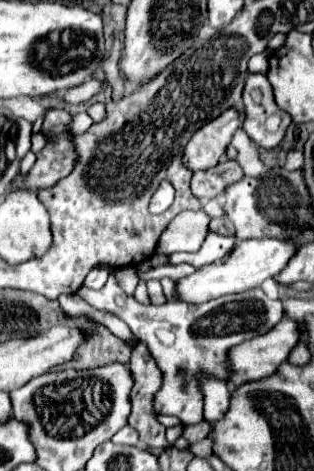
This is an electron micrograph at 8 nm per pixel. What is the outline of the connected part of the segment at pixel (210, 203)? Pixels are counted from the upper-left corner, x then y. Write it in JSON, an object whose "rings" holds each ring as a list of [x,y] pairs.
{"rings":[[[211,198],[211,200],[201,200],[203,210],[211,218],[223,218],[223,200],[221,198]]]}

